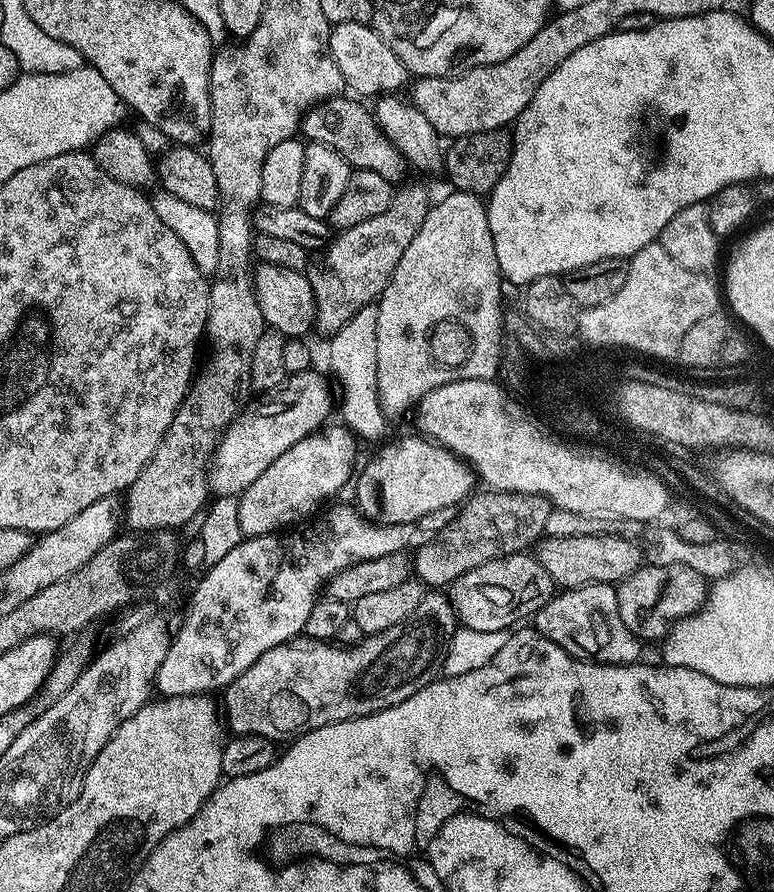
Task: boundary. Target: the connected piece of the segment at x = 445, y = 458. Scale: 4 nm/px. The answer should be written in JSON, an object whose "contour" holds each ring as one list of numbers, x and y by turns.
{"contour":[[420,434,415,435,408,436,397,444,386,445,364,469,363,467,359,469,354,480,354,485,356,484,354,504,368,519,381,524,415,525,416,520,432,510,439,510,444,506,457,507,473,491,473,469,460,456,431,438,425,438]]}

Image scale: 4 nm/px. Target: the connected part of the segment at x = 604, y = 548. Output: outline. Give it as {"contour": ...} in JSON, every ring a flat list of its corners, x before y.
{"contour":[[582,534,581,537,552,537,545,535,536,541,534,555,537,562,550,574,561,589,577,588,587,584,619,585,642,563,642,548,636,540,615,535]]}

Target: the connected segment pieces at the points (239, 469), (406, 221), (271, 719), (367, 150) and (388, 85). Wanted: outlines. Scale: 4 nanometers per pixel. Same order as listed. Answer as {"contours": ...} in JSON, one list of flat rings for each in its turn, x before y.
{"contours":[[[309,370,299,373,296,388,298,394,291,404,280,408,260,408,257,412,241,411,236,419,224,430,219,444,208,465,208,487,217,497,239,498,278,458,286,454,294,442,302,442,311,432,318,432,325,427,328,415,332,412,332,392,328,384,316,373,316,370]],[[403,188,393,195,392,205,384,213,378,214,378,218,362,222,362,226,337,231,326,247,309,259,306,275,316,303,314,328,317,333,337,333,360,311,367,309,371,300,372,303,379,301,398,262,402,262,402,254,406,254,406,246,410,246,422,222,426,222,430,207,427,190]],[[428,590,422,602,418,602,414,614,406,617,403,624,365,635,359,642,341,646,336,642,312,640,303,634,295,640,287,640,282,646,274,646,274,650,266,650,266,654,262,654,250,670,238,674,238,678,223,689,222,710,228,714,227,727,238,736,258,734,279,741,280,732,299,734,311,728,330,726,334,722,386,710,410,698,410,694,418,694,422,686,432,683,444,672,446,654,457,627,456,609,451,599,443,591]],[[348,94,333,96,331,100,317,104,308,111,302,121,302,136,305,141,330,146,348,164,349,168,365,168,374,170,374,174,382,174,393,186,399,185,404,171,409,171,410,165,405,160,394,142,390,140,384,131,376,124,376,117,371,111,368,112,360,104,359,99]],[[371,23,333,24,330,34,330,54,334,62,338,62,338,70,342,74,347,91,357,97,379,98,385,94,396,94,401,91,399,88,404,83,405,85,409,83,408,67,398,58,398,54,394,54,394,50,390,50,390,46,386,46,383,38,372,29]]]}

